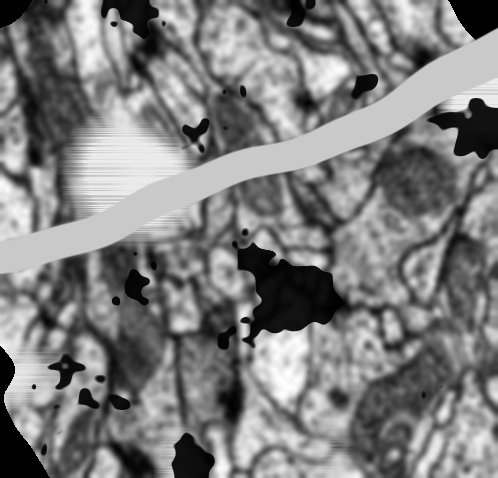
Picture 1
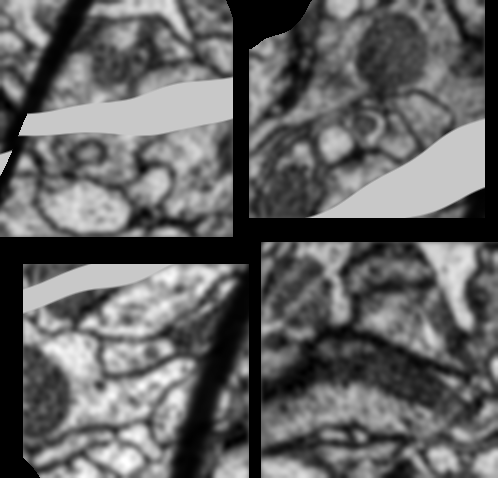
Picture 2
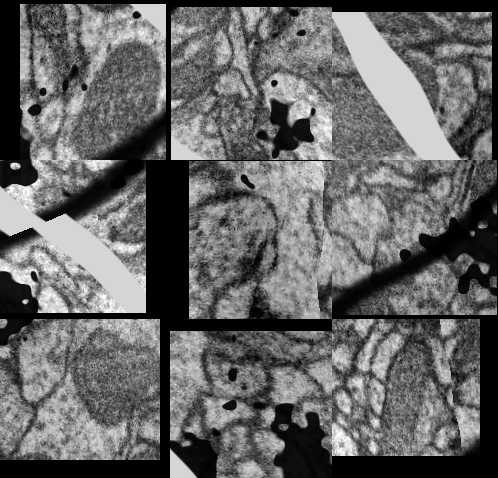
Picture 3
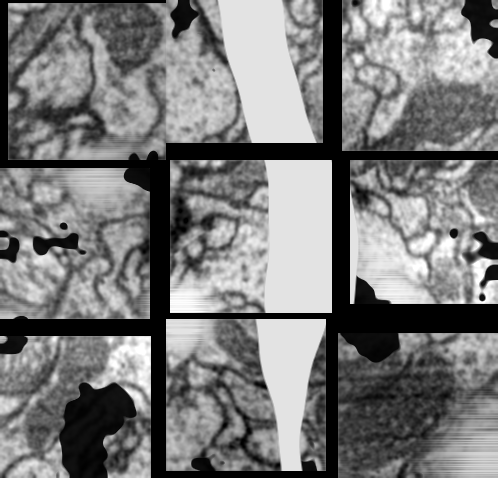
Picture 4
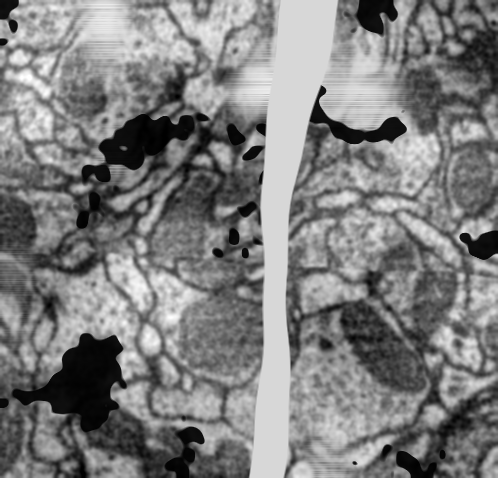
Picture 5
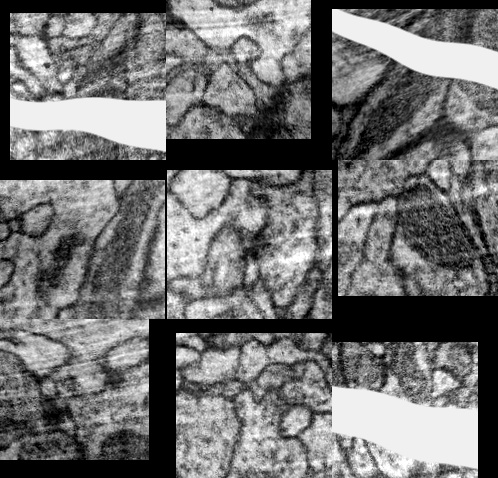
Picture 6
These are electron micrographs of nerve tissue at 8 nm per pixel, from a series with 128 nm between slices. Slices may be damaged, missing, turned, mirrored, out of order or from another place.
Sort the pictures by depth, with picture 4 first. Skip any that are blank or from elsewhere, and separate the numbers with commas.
4, 3, 5, 6, 2, 1

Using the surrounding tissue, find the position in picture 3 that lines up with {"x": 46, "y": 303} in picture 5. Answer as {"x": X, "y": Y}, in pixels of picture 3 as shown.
{"x": 82, "y": 30}

